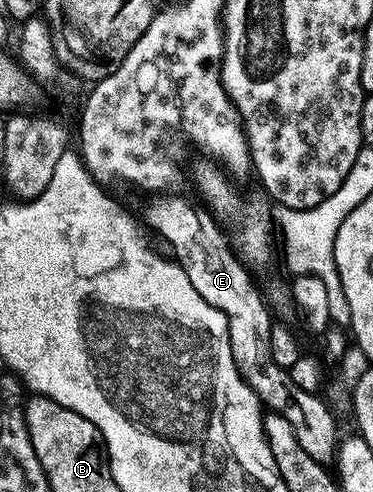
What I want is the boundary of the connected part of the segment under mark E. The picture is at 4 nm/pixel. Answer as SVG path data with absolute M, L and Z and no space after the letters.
M167 194L152 195L155 197L148 202L147 224L175 251L173 259L176 264L183 267L185 274L189 274L189 282L193 286L193 290L197 290L197 294L201 294L201 298L205 298L205 302L209 302L209 306L221 310L221 314L227 319L229 346L233 350L233 362L236 370L243 377L243 381L253 390L253 394L257 394L260 405L264 409L276 412L278 416L285 418L285 422L289 422L289 426L293 426L293 434L297 434L297 442L301 442L301 446L308 452L309 458L313 458L313 462L324 466L334 465L341 443L339 428L335 425L335 416L327 409L326 402L321 398L322 395L309 390L301 390L301 386L297 386L297 382L293 382L290 371L277 366L277 362L273 362L269 346L273 317L271 317L270 310L267 309L266 302L263 301L262 294L255 289L255 284L251 281L252 273L247 265L236 256L226 231L220 227L206 207L200 206L198 203L195 205L193 201L186 200L183 196L163 195Z

